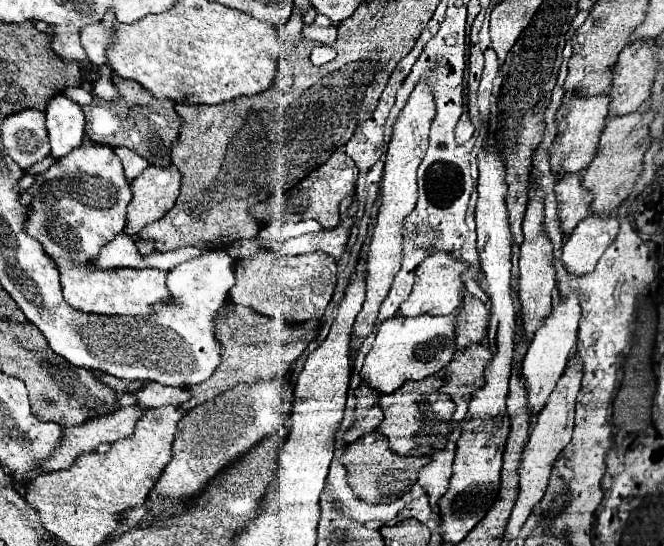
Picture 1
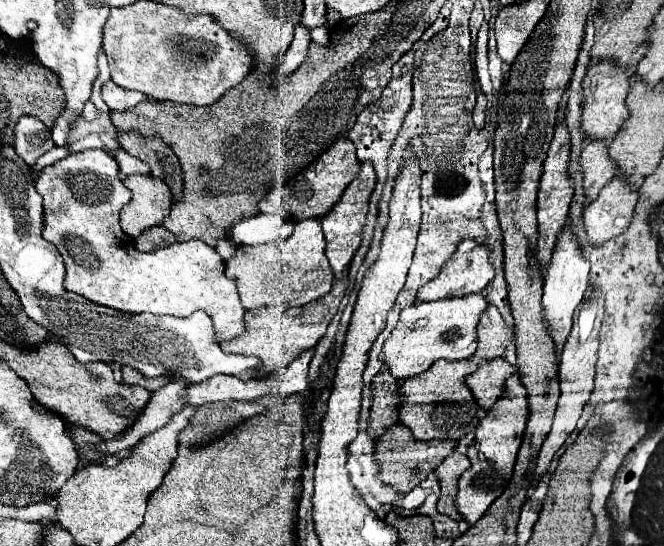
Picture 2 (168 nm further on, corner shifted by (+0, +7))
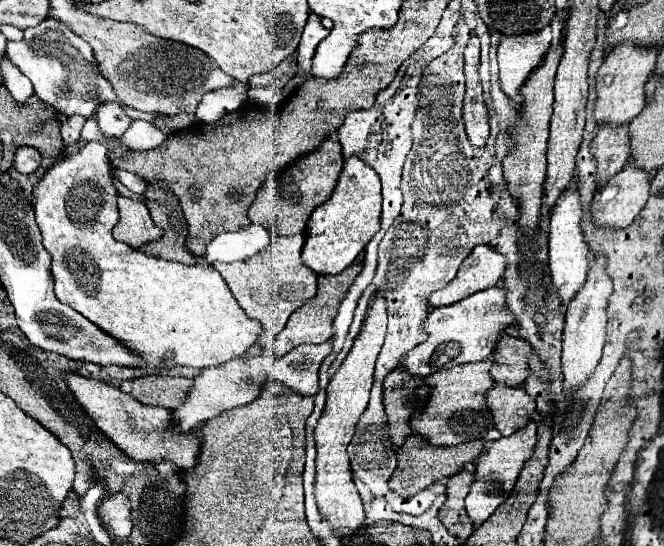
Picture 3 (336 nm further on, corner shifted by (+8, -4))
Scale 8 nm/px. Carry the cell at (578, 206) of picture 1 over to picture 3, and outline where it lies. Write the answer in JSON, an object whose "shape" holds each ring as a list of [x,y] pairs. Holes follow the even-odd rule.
{"shape":[[[601,127],[591,143],[591,155],[597,163],[597,187],[603,187],[627,165],[631,157],[627,127]]]}

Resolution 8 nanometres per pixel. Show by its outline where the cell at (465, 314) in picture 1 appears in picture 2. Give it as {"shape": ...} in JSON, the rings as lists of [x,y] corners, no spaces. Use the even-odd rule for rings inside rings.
{"shape":[[[489,306],[479,320],[479,348],[475,352],[477,360],[505,358],[507,350],[515,344],[513,328],[505,324],[503,316],[495,306]]]}

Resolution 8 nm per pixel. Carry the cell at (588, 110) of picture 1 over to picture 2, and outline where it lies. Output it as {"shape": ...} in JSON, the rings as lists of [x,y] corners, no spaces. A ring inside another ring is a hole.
{"shape":[[[595,60],[599,64],[591,64],[585,80],[583,80],[583,134],[589,140],[613,140],[617,130],[629,116],[625,98],[631,90],[631,76],[633,72],[627,68],[619,68],[613,60]]]}

